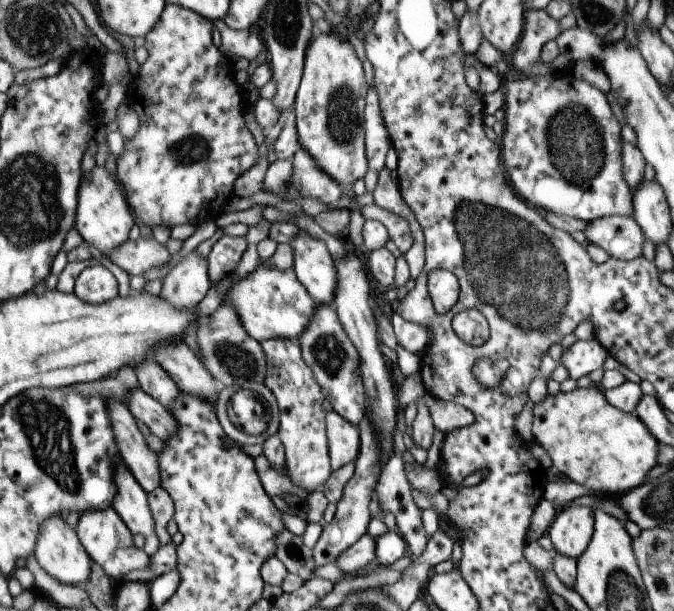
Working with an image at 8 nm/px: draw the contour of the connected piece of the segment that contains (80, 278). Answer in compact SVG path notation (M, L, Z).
M87 266L75 278L72 294L88 304L102 304L118 296L118 284L103 266Z

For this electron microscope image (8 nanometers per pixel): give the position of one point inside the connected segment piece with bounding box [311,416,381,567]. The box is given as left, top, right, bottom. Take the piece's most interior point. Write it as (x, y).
(350, 521)

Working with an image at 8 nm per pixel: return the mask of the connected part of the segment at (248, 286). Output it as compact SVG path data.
M261 265L245 278L231 282L222 299L222 304L225 302L233 306L243 329L259 343L275 338L298 343L317 310L317 304L297 281L292 269L276 270Z

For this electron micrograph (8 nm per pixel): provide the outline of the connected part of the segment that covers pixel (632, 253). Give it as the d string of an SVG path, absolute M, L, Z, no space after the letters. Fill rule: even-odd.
M613 215L593 219L586 224L583 235L586 243L592 243L609 256L629 262L641 255L643 232L631 217Z

